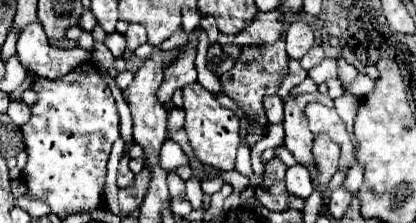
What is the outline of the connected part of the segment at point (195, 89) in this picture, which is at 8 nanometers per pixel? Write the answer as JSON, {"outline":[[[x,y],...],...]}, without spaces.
{"outline":[[[191,83],[183,87],[183,109],[185,109],[185,131],[195,155],[205,165],[213,165],[221,171],[233,171],[239,147],[239,117],[233,111],[223,109],[215,101],[215,95],[209,93],[201,83]]]}

